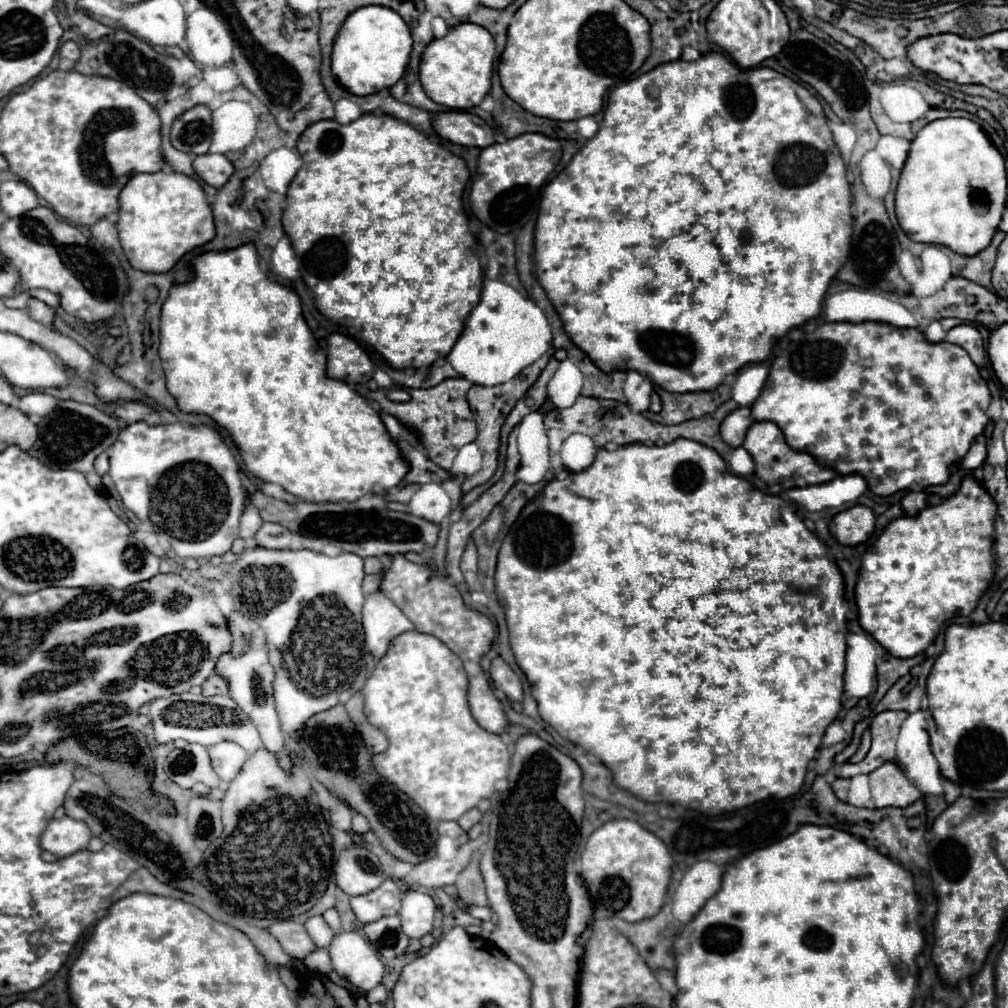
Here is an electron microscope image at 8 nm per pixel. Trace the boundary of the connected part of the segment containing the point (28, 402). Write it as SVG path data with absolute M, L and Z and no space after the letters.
M33 391L33 393L25 395L25 397L21 397L17 407L23 413L27 413L27 415L39 415L39 417L43 417L43 415L51 413L51 409L55 409L55 405L57 405L55 397L43 393L43 391Z

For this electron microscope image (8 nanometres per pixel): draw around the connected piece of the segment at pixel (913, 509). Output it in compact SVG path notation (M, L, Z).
M909 491L903 499L901 505L905 509L907 515L915 515L919 513L923 507L927 507L927 493L925 491Z

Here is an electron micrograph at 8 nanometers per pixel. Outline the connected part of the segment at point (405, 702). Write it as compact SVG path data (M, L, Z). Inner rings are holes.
M419 631L401 633L393 639L393 645L385 657L377 663L373 675L363 687L365 717L371 725L379 727L387 739L387 751L373 755L373 769L397 785L399 791L409 795L431 819L447 821L459 819L471 807L477 807L481 799L489 799L495 793L495 781L509 773L509 749L495 733L481 729L467 707L467 675L461 659L437 637Z

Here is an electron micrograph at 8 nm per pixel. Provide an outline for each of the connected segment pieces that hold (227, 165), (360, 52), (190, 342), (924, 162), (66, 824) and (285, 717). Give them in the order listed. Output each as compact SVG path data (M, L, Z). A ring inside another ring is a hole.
M205 153L203 157L195 157L193 169L207 185L215 189L221 189L235 171L233 163L225 155L211 155L211 153Z
M367 5L353 11L333 41L331 53L331 73L335 79L353 95L371 95L381 89L389 89L403 77L409 53L411 53L411 33L407 23L393 11L381 5Z
M243 245L243 249L233 249L231 253L203 253L193 261L195 279L185 285L173 285L171 293L163 305L161 313L161 345L159 345L159 357L165 369L167 377L167 389L177 399L177 405L181 411L187 413L205 413L213 417L221 427L225 427L233 441L239 447L241 459L245 461L245 467L251 475L255 475L261 481L277 483L297 499L309 501L309 503L321 503L321 501L357 501L367 493L373 495L385 495L389 489L397 487L403 477L409 473L409 461L401 455L397 443L387 433L383 421L379 419L379 413L365 403L365 399L355 393L345 381L331 379L327 375L327 353L319 347L315 341L311 329L307 327L303 315L301 315L301 301L295 291L269 281L267 275L259 267L255 245Z
M937 119L927 123L911 141L911 151L899 177L895 193L897 219L909 239L949 247L951 251L973 257L991 243L1005 207L1005 165L1001 153L993 147L985 131L971 119Z
M61 817L61 819L51 819L39 839L41 849L57 855L57 857L67 857L71 853L77 853L87 847L91 839L91 831L83 821L75 821L71 817Z
M249 545L231 565L231 593L243 607L243 615L257 621L265 633L269 663L275 667L275 705L283 731L293 737L301 725L319 711L327 711L339 703L339 693L349 689L357 671L363 667L363 625L361 607L365 595L361 583L365 577L363 559L355 553L327 557L309 549L265 549Z

